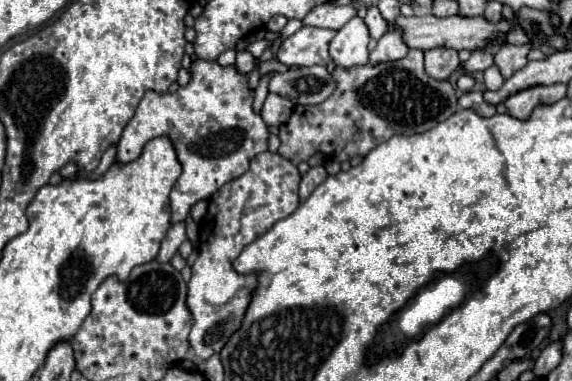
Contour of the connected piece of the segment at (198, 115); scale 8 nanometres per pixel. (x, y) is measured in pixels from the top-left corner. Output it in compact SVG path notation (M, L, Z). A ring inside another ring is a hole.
M197 59L189 73L191 83L175 93L145 93L133 119L123 129L115 155L117 163L129 163L141 155L147 141L169 137L183 167L169 197L171 223L185 221L197 201L209 199L227 181L241 177L249 169L251 159L267 151L269 139L265 121L253 113L253 91L247 85L247 77L237 73L233 65L221 67L215 61Z

